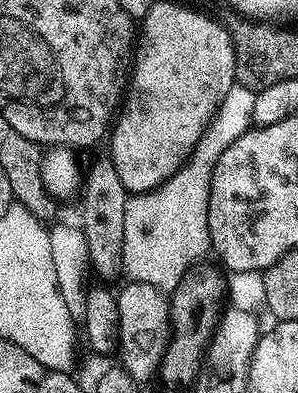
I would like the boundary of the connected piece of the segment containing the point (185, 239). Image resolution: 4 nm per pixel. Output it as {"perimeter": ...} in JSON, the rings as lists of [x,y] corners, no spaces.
{"perimeter":[[[234,84],[229,95],[219,105],[214,117],[205,127],[191,157],[165,183],[148,193],[128,196],[125,203],[125,247],[123,248],[123,272],[132,281],[149,283],[153,287],[170,291],[181,283],[187,270],[200,259],[208,256],[209,239],[209,191],[213,179],[213,167],[217,159],[242,133],[252,128],[255,93]]]}

